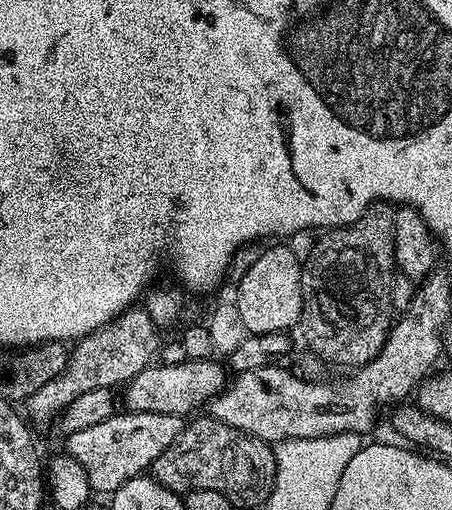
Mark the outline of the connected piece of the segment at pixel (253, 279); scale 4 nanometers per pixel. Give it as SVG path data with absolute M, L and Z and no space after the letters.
M272 244L269 250L264 250L259 255L258 253L253 257L251 265L245 267L241 274L244 274L240 278L240 283L236 286L236 295L234 295L234 301L239 311L239 315L242 316L243 323L248 329L249 334L269 334L270 332L278 332L279 334L291 331L291 326L294 327L299 323L300 313L302 312L302 272L304 271L302 265L301 255L296 255L294 251L288 246L276 246L280 244Z

